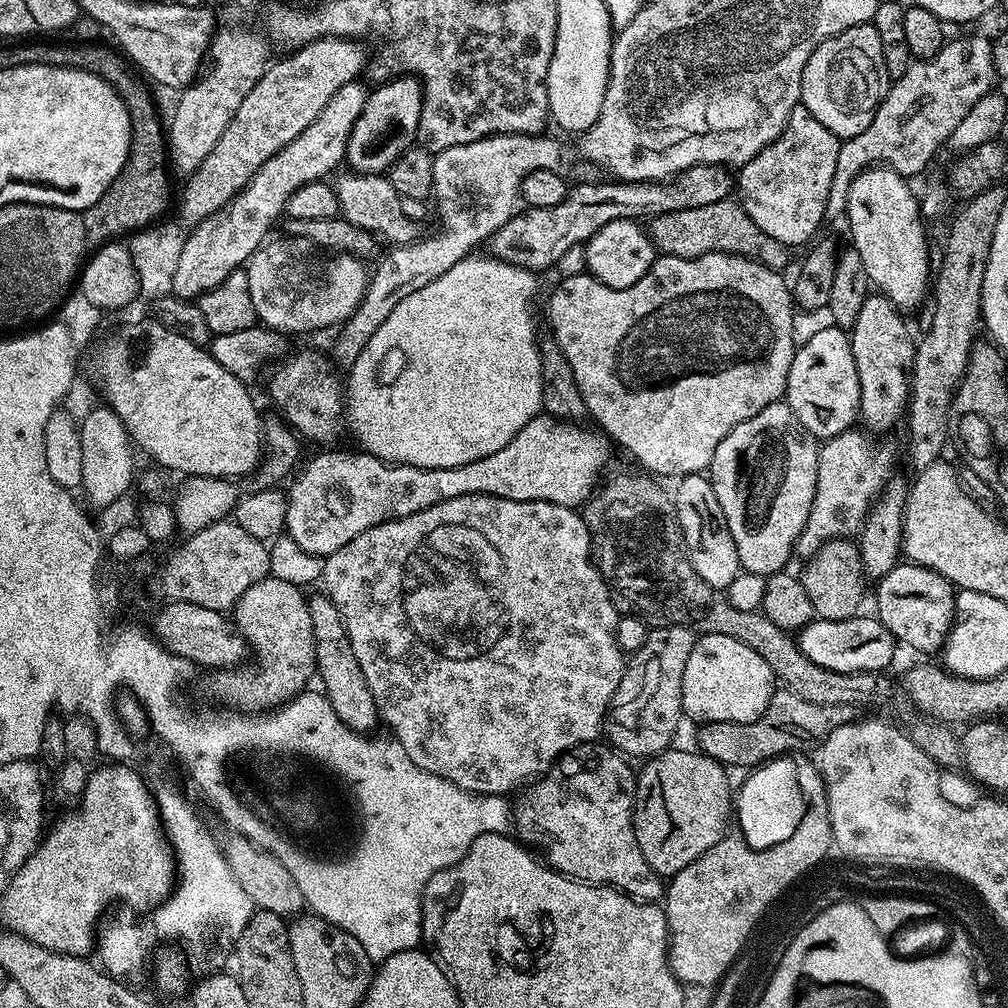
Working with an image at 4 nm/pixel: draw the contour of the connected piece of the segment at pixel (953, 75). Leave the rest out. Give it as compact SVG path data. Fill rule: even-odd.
M968 36L965 40L949 39L938 50L938 54L929 60L916 60L902 74L902 78L892 80L884 101L874 114L874 122L862 134L843 141L838 150L838 166L834 166L834 182L830 182L830 194L826 202L829 217L847 213L850 186L859 172L865 168L884 165L893 168L900 176L913 178L936 156L936 151L947 145L950 134L958 127L958 122L970 114L970 110L980 98L993 91L992 84L998 80L998 74L992 65L992 40L984 36Z

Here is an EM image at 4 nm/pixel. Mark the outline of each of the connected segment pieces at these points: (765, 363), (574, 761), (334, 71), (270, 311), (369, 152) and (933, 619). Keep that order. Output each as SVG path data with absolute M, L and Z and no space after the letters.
M711 252L698 258L678 258L677 256L657 255L650 270L634 286L611 288L598 282L590 275L566 276L552 292L548 300L548 320L552 323L551 335L556 345L566 354L566 362L570 362L570 370L574 370L574 382L578 382L578 390L582 390L582 398L588 407L588 416L601 424L603 435L609 441L621 444L638 463L645 473L653 477L695 476L703 473L711 465L714 450L734 426L746 422L746 418L754 418L758 410L766 410L766 406L777 403L785 395L790 374L790 362L798 347L798 340L792 337L792 312L794 301L789 281L783 280L781 273L775 268L767 268L757 260L745 256L735 256L729 252Z
M603 747L596 756L588 752L592 750L573 750L547 774L533 779L519 793L520 801L514 804L514 828L520 831L518 836L521 841L529 845L541 844L547 863L563 876L571 876L573 880L582 880L586 884L617 888L633 900L659 901L666 892L665 881L652 869L650 862L642 858L642 850L638 850L638 838L632 825L636 791L634 768L632 772L631 766L627 764L629 761L619 751Z
M327 36L289 51L285 60L269 63L268 69L254 82L254 90L242 98L238 114L226 126L226 134L218 138L218 146L210 150L206 162L187 177L180 196L180 216L188 226L201 224L208 216L222 210L248 185L250 178L282 146L294 142L322 109L351 80L357 79L368 60L361 41L347 36Z
M271 244L255 252L246 265L250 299L263 327L285 334L320 332L323 328L335 329L358 310L370 275L361 257L325 254L320 250L304 253L288 244Z
M411 74L385 79L376 89L373 87L369 91L366 106L362 106L362 114L358 114L358 122L354 122L354 130L350 130L347 167L353 172L387 173L394 161L407 148L413 147L423 101L423 83Z
M897 562L885 576L879 577L877 584L880 585L876 588L876 619L883 622L903 647L905 644L916 652L939 653L956 611L957 589L952 583L926 566Z

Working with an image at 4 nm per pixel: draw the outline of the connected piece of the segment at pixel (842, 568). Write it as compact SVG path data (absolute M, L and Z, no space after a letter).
M844 537L824 543L805 564L807 565L799 573L799 578L819 619L845 621L846 618L859 615L866 573L859 545L853 539Z

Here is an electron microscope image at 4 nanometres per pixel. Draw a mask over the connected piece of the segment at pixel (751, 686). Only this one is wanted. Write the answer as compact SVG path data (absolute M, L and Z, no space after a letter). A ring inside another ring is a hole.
M705 632L699 637L690 650L690 659L686 662L686 671L682 674L682 706L683 715L688 716L700 724L710 722L734 722L735 724L745 724L754 722L766 710L774 691L774 677L770 666L766 666L766 661L759 654L750 650L746 642L738 642L738 638L726 638L726 634L717 632Z

